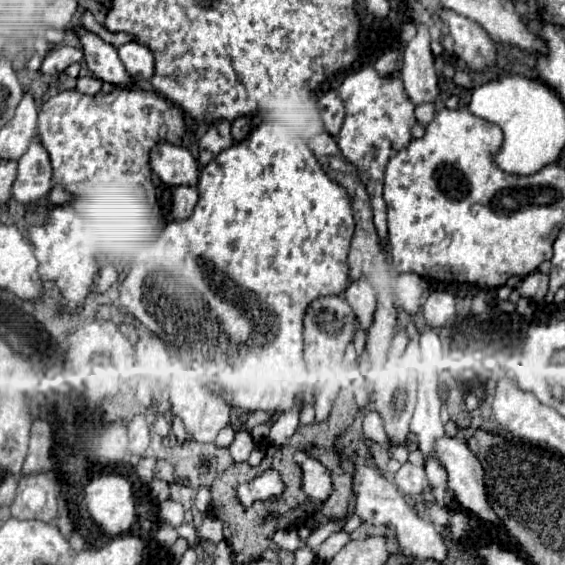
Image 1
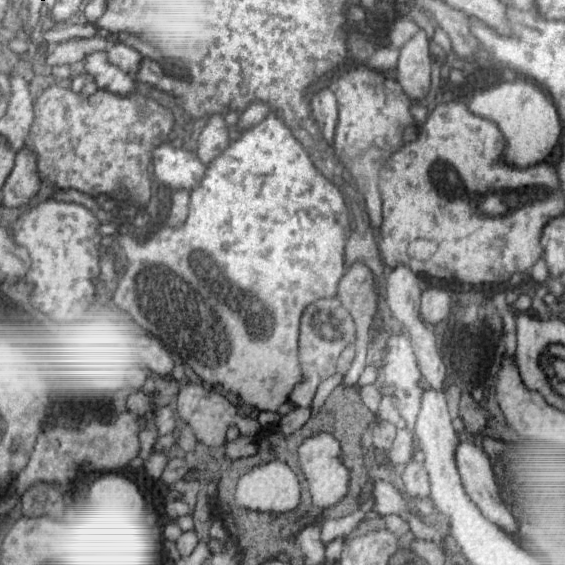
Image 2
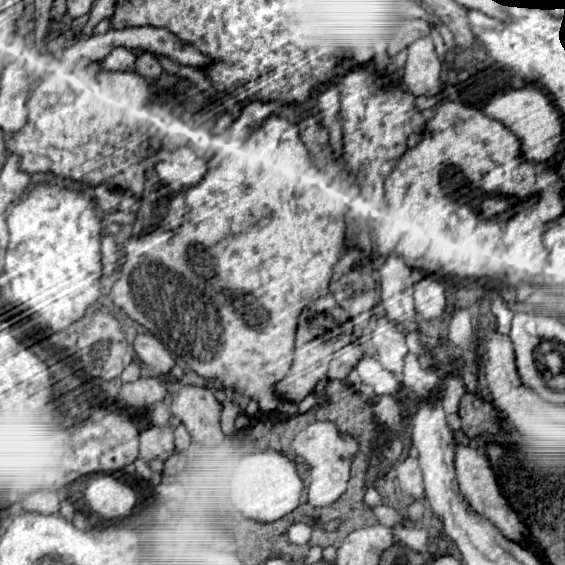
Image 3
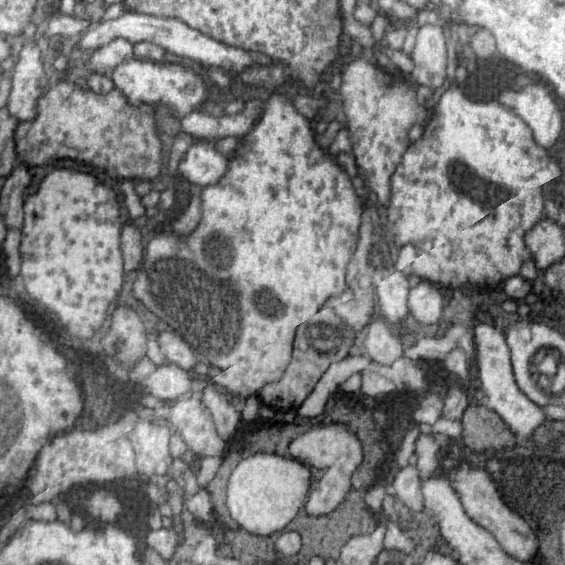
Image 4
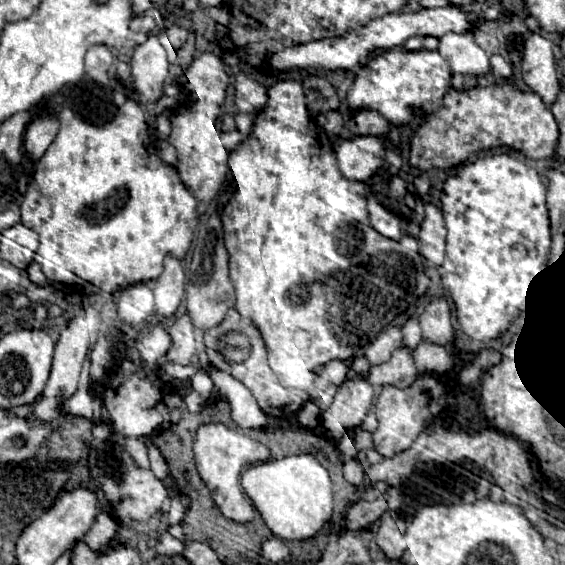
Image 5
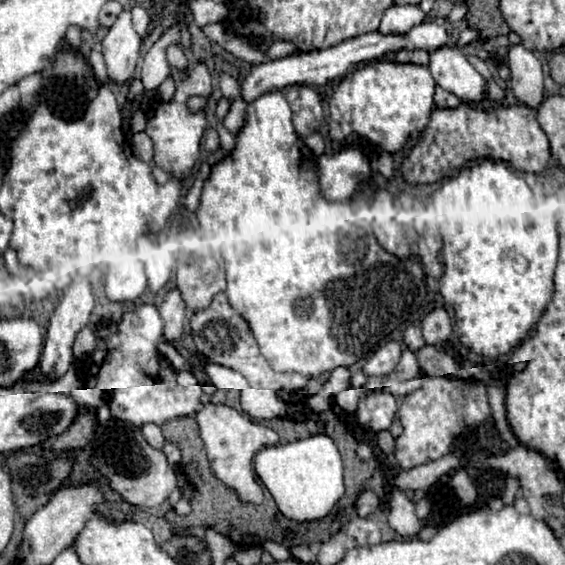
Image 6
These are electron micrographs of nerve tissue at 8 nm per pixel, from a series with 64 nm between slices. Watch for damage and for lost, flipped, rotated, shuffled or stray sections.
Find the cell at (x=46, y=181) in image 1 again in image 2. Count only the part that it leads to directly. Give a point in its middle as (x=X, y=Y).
(x=24, y=182)

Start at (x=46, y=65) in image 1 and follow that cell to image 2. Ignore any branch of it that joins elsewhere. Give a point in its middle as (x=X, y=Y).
(x=68, y=52)

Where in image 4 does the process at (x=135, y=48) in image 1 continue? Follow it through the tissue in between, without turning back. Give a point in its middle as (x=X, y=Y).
(x=102, y=60)

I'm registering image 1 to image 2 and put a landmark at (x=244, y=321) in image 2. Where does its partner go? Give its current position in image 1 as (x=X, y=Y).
(x=250, y=321)

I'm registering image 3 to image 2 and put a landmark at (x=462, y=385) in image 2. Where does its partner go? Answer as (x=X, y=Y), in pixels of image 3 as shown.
(x=456, y=383)

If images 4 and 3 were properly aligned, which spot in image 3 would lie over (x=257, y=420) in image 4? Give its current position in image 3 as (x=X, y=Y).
(x=261, y=411)

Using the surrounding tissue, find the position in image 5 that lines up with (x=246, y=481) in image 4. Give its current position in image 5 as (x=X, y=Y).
(x=315, y=487)

